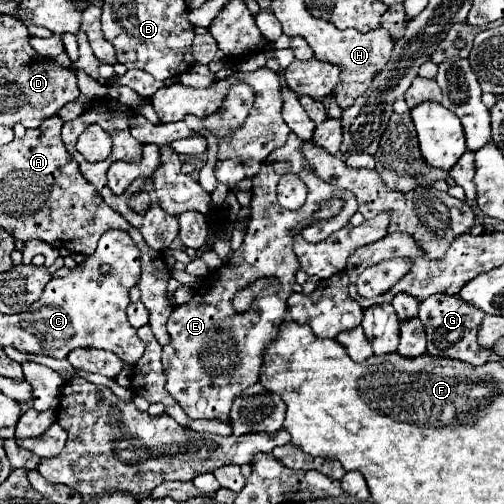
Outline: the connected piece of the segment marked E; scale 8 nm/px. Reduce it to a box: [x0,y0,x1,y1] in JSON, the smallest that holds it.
[163,133,357,421]

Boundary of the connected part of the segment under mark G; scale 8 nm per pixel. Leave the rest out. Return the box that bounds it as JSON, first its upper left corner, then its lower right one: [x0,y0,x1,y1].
[419,293,491,367]

